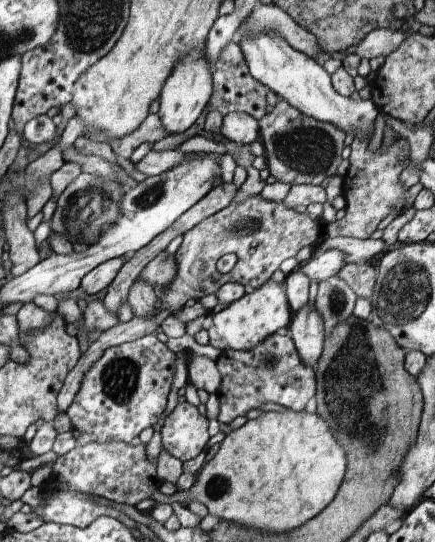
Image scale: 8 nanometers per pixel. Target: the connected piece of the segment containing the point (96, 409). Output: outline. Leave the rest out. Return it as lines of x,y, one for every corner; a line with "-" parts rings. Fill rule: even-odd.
159,333
107,347
84,372
74,401
66,410
72,424
70,431
78,446
111,441
129,445
145,428
153,427
168,403
174,356

